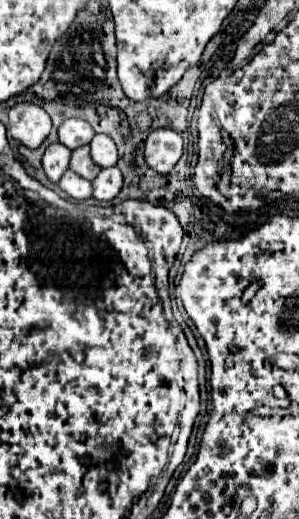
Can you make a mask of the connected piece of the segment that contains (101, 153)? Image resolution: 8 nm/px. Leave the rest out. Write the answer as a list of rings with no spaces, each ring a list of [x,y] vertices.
[[[94,135],[94,139],[90,141],[90,155],[94,159],[94,163],[98,163],[100,167],[110,167],[116,165],[118,161],[118,151],[116,151],[116,143],[108,137],[108,135]]]

